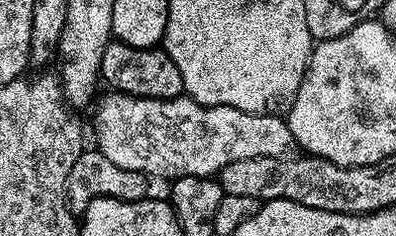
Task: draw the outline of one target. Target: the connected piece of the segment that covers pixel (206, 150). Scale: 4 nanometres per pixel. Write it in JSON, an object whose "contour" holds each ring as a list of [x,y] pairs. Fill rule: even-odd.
{"contour":[[[111,90],[110,95],[106,95],[102,100],[99,98],[98,112],[94,115],[94,135],[98,138],[96,143],[97,150],[104,153],[104,157],[108,157],[108,161],[112,161],[112,165],[120,165],[120,169],[132,169],[139,171],[140,174],[147,177],[155,175],[158,179],[166,179],[165,181],[173,181],[180,177],[211,177],[217,176],[218,172],[224,169],[224,165],[232,165],[232,161],[248,161],[252,157],[276,157],[281,159],[291,154],[290,147],[295,146],[294,138],[290,132],[289,122],[285,118],[282,119],[278,115],[270,115],[274,113],[248,113],[244,109],[232,109],[228,105],[216,105],[209,107],[208,105],[200,105],[196,100],[189,97],[179,97],[177,99],[149,99],[148,97],[140,97],[139,95],[125,95],[123,91]]]}

